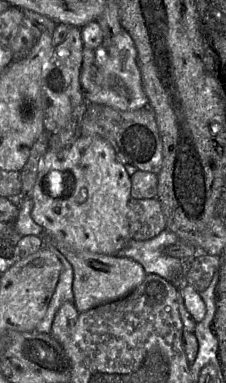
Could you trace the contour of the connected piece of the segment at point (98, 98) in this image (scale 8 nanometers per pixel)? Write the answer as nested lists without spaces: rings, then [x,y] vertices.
[[[122,28],[114,43],[107,49],[96,51],[95,63],[102,74],[101,89],[96,93],[85,93],[86,102],[109,106],[121,111],[133,111],[148,107],[148,98],[143,90],[141,72],[137,64],[137,49],[131,35]]]

